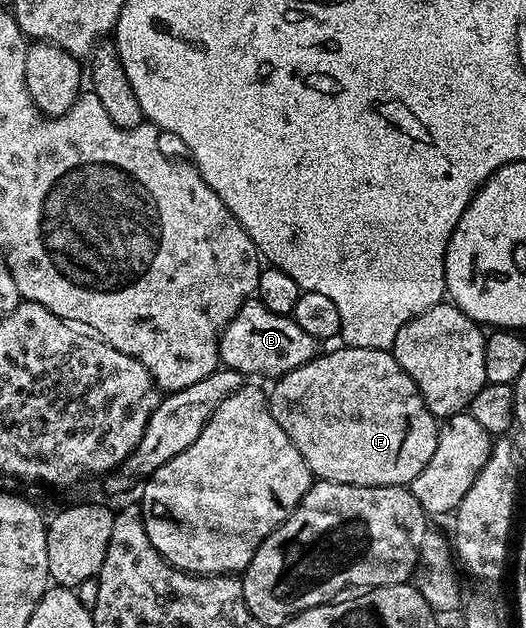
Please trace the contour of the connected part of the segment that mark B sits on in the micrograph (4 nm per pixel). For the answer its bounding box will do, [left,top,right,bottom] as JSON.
[219,300,319,380]

